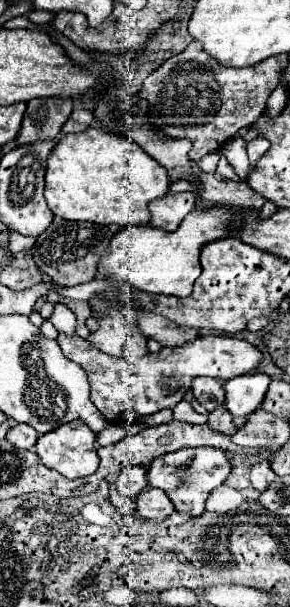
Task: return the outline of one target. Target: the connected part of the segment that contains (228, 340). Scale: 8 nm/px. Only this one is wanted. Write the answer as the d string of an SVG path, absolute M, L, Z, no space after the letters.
M58 335L58 345L70 361L78 363L86 371L90 383L90 399L96 409L112 423L132 421L136 417L152 415L160 409L172 409L182 399L184 391L192 387L190 383L196 375L232 379L256 371L264 359L258 347L232 335L200 335L186 345L162 347L158 353L146 353L136 361L100 353L100 349L94 349L88 339L78 335Z

